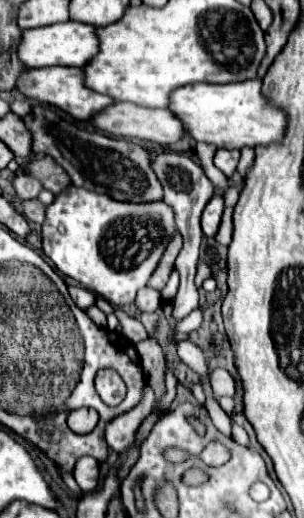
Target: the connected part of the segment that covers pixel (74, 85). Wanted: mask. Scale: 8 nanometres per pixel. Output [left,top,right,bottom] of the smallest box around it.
[16,67,114,121]

